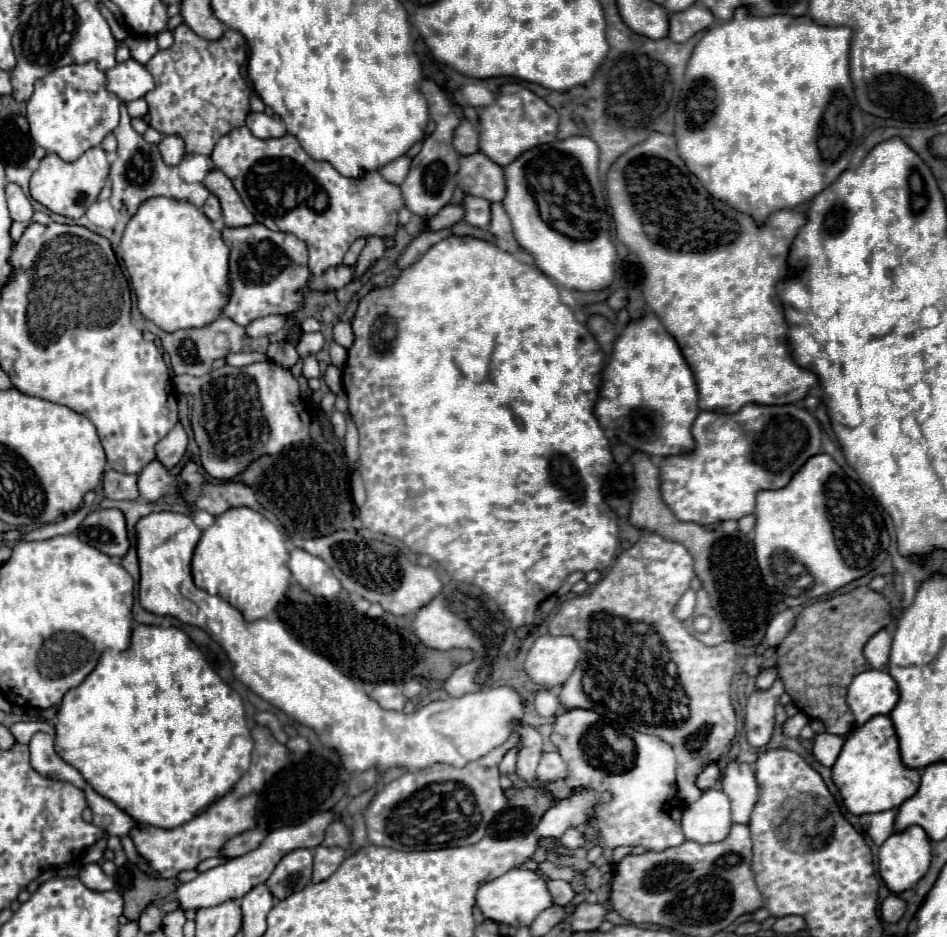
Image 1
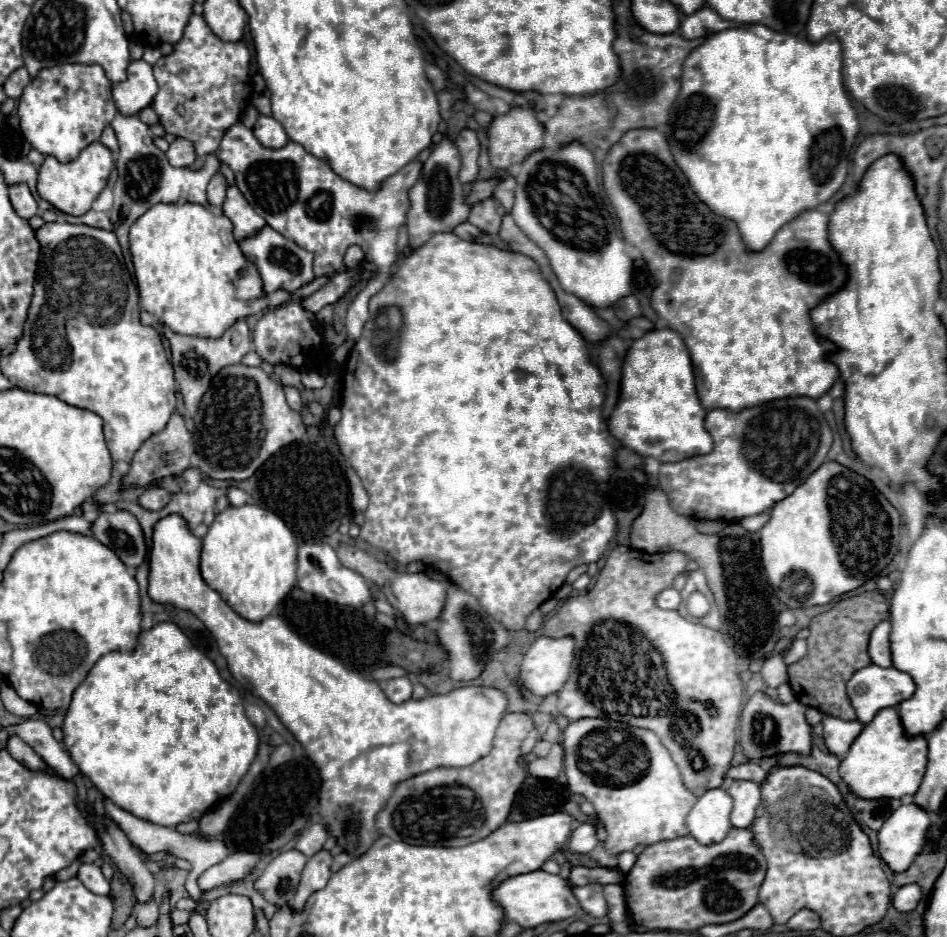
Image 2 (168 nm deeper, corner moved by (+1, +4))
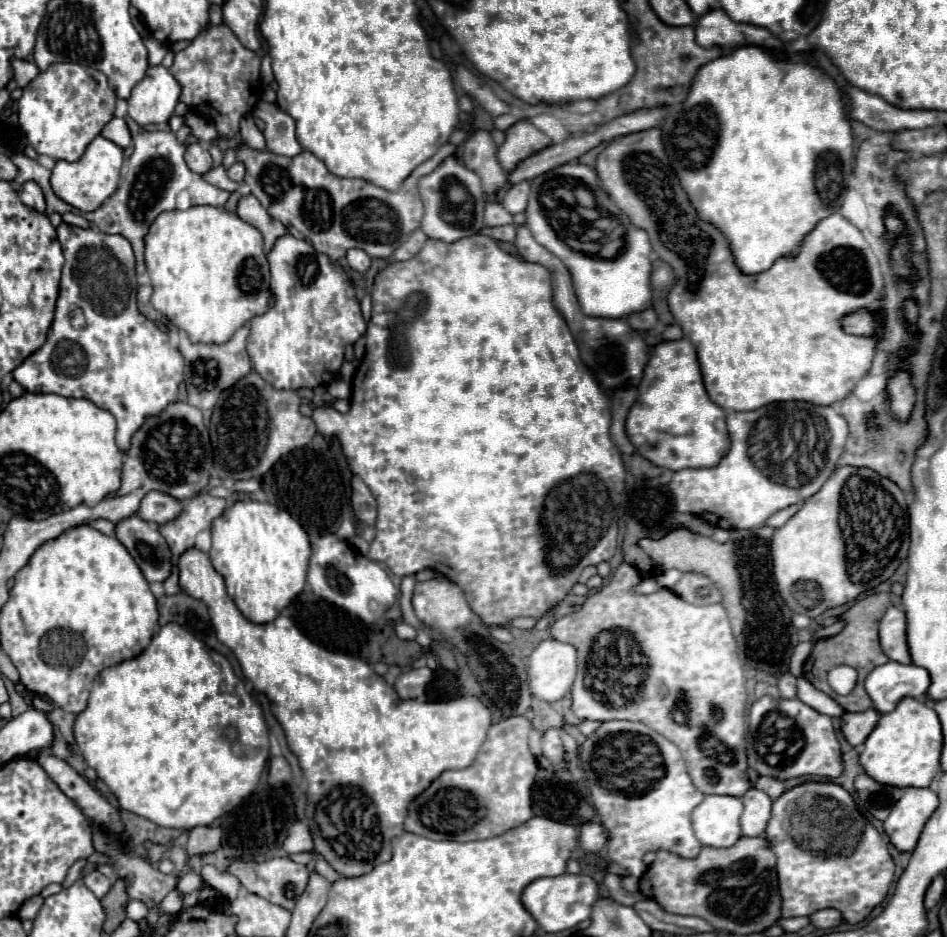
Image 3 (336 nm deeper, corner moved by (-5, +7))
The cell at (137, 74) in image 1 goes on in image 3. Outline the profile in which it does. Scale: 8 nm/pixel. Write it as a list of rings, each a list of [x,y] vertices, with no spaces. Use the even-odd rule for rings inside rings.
[[[150,67],[146,77],[132,89],[128,115],[138,125],[168,123],[178,105],[182,87],[166,67]]]

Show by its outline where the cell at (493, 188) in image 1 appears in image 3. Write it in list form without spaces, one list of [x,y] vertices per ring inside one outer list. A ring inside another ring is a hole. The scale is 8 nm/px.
[[[522,181],[522,183],[516,183],[512,185],[506,195],[504,195],[504,203],[506,209],[516,215],[516,213],[522,213],[528,205],[528,193],[530,193],[530,181]]]

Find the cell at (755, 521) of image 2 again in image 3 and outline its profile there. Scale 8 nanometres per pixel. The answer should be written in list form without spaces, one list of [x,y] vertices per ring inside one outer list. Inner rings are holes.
[[[792,505],[792,507],[786,507],[786,509],[778,511],[778,513],[774,513],[774,515],[768,519],[768,525],[770,525],[770,527],[782,527],[798,509],[800,509],[800,505]]]

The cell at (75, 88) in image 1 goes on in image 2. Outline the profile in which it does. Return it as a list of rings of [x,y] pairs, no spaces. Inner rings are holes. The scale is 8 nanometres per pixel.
[[[58,64],[44,68],[24,88],[18,100],[18,116],[24,138],[38,152],[54,156],[60,162],[72,162],[88,144],[100,140],[102,130],[116,116],[112,82],[96,64]]]

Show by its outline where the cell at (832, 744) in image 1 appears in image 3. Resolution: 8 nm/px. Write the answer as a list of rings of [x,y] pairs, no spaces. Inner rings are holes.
[[[874,707],[866,709],[862,713],[844,713],[842,715],[842,733],[852,747],[860,747],[866,741],[866,737],[872,733],[872,729],[876,727],[878,719],[880,719],[880,713]]]

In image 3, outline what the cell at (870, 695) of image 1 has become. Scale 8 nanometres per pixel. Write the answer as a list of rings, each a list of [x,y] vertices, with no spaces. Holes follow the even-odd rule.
[[[890,661],[876,667],[866,679],[866,691],[880,713],[896,709],[904,697],[920,697],[930,687],[930,673],[918,665]]]

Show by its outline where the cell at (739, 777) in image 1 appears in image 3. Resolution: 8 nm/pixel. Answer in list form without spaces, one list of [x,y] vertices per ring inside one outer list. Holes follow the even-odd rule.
[[[752,787],[744,797],[744,813],[740,817],[742,835],[746,837],[760,837],[766,831],[766,825],[772,817],[772,801],[760,789]]]

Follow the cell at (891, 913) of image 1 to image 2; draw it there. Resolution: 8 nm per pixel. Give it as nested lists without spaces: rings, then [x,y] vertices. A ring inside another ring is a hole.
[[[908,884],[908,886],[898,888],[898,892],[896,892],[894,898],[892,898],[892,906],[894,906],[898,912],[908,912],[908,910],[914,910],[914,908],[916,908],[916,904],[918,904],[920,898],[922,898],[920,886]]]

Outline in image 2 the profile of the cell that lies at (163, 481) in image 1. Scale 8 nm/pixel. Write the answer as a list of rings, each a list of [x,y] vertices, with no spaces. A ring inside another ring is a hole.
[[[152,486],[144,490],[144,494],[138,498],[138,502],[148,510],[160,510],[162,506],[168,504],[168,500],[170,500],[170,492],[160,486]]]

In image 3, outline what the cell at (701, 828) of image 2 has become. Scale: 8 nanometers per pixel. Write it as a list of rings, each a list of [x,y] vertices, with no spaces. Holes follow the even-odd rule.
[[[708,795],[692,813],[692,827],[702,845],[730,847],[742,837],[740,819],[742,801],[738,797]]]

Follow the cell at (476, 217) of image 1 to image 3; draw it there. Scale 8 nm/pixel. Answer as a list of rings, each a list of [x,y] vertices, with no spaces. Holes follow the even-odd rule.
[[[488,203],[484,213],[486,227],[500,227],[512,223],[512,213],[508,213],[500,203]]]

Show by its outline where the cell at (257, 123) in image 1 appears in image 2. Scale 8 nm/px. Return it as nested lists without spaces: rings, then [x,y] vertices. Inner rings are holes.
[[[262,114],[258,116],[258,120],[254,124],[254,136],[266,148],[282,148],[288,142],[288,136],[286,136],[282,124],[276,122],[274,118],[268,118],[268,116],[262,116]]]

